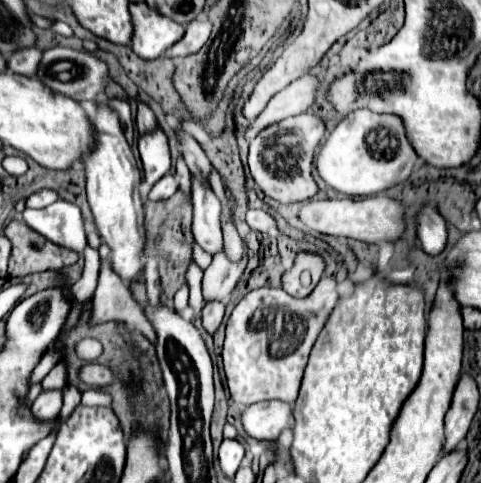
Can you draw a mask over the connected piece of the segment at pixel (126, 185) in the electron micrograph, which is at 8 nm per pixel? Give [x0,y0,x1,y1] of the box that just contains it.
[83,104,145,284]

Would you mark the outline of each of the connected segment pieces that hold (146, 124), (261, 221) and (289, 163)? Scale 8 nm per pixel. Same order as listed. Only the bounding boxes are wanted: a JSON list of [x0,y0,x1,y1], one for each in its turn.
[[137,102,157,134],[247,210,277,232],[249,112,325,204]]

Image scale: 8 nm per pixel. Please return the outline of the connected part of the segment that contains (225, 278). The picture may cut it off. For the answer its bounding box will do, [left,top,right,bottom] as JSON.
[203,252,245,302]

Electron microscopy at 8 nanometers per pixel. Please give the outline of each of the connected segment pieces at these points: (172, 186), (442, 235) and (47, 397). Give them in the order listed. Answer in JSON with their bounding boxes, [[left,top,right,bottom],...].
[[149,174,177,202],[419,206,447,256],[33,390,63,420]]

